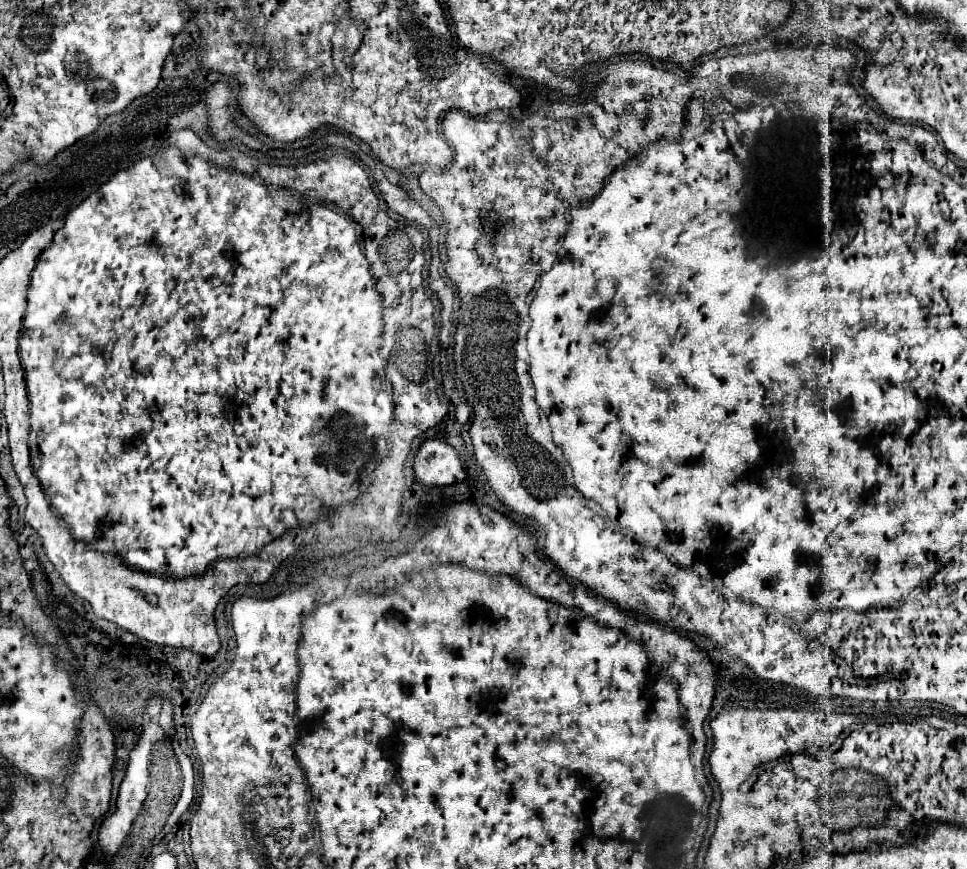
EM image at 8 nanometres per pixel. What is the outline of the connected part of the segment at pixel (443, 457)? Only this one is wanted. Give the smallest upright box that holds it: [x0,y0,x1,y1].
[413,440,467,486]

